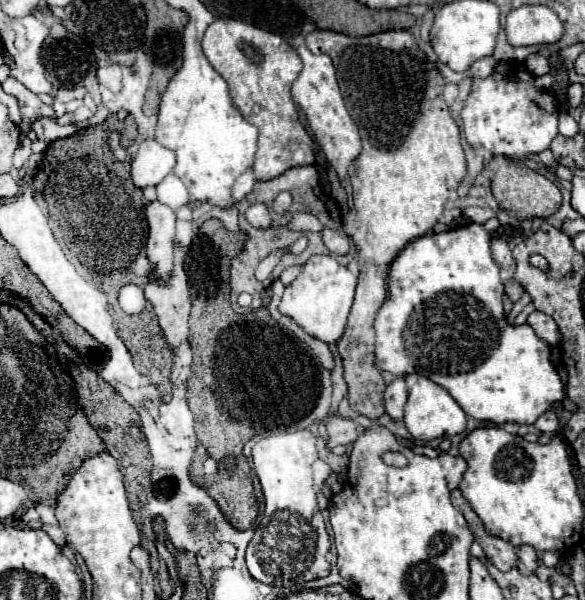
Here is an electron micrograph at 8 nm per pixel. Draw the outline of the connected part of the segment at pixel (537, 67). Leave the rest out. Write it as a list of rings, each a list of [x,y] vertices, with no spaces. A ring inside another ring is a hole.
[[[531,54],[527,60],[525,60],[525,66],[527,66],[527,70],[533,74],[533,76],[545,76],[551,68],[549,68],[549,64],[547,64],[547,60],[543,58],[543,56],[539,56],[539,54]]]

